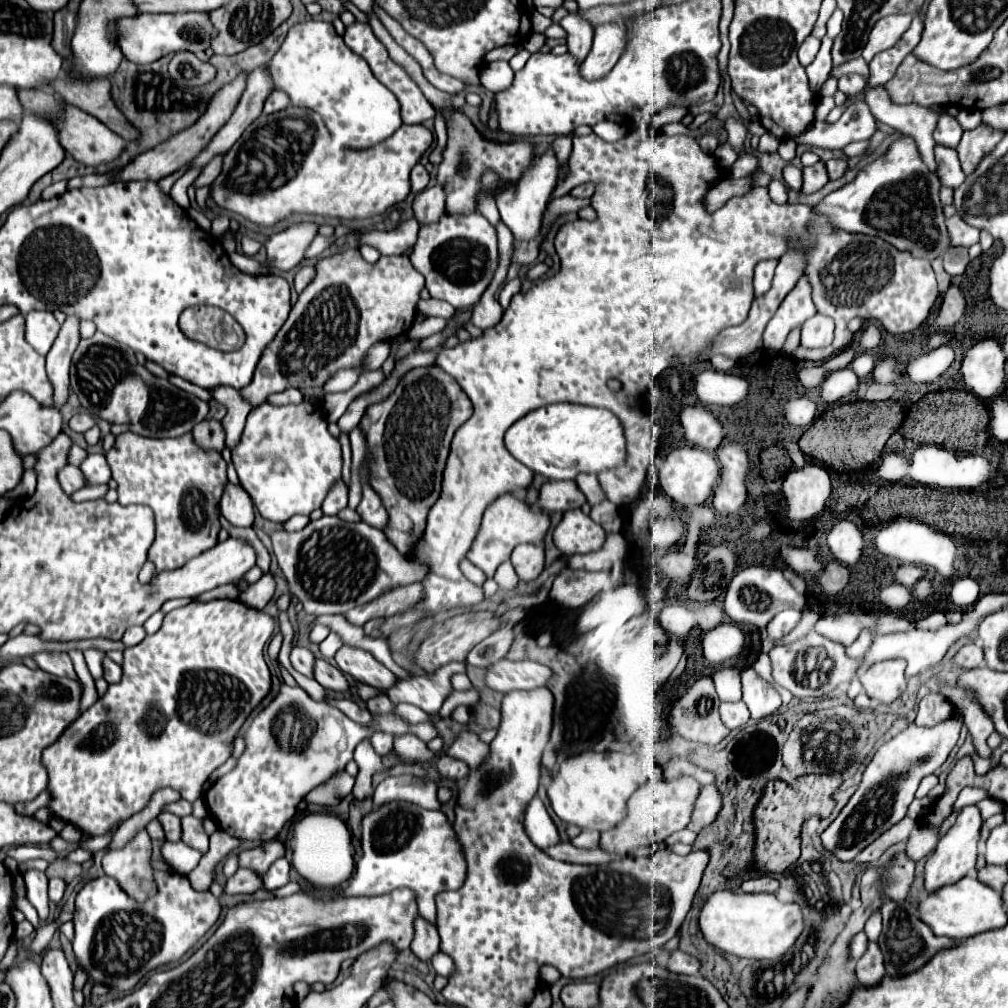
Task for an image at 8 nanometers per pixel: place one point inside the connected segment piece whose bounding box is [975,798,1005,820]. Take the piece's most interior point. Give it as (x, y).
(988, 807)

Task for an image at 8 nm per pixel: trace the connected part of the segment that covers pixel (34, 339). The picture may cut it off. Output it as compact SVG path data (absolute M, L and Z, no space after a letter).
M41 310L29 312L25 318L27 318L25 340L29 342L29 346L33 350L37 350L41 356L45 356L57 338L57 332L61 328L59 322L55 320L53 314L41 312Z

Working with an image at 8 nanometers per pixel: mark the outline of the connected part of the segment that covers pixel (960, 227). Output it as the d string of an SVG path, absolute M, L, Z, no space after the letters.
M955 214L953 218L947 220L947 230L949 230L953 246L967 246L969 248L975 242L979 242L979 230L969 226L959 214Z

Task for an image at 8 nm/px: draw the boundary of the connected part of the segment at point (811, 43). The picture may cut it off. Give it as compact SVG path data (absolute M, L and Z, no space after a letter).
M813 35L806 38L798 50L798 58L802 66L807 67L813 62L819 51L820 45L821 41Z

